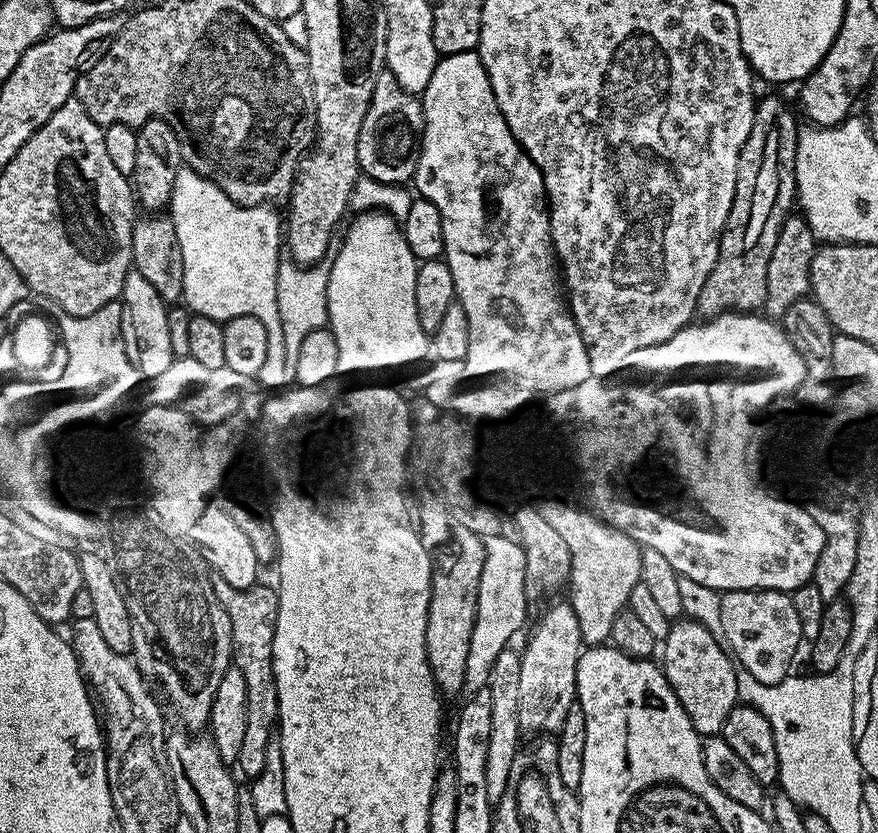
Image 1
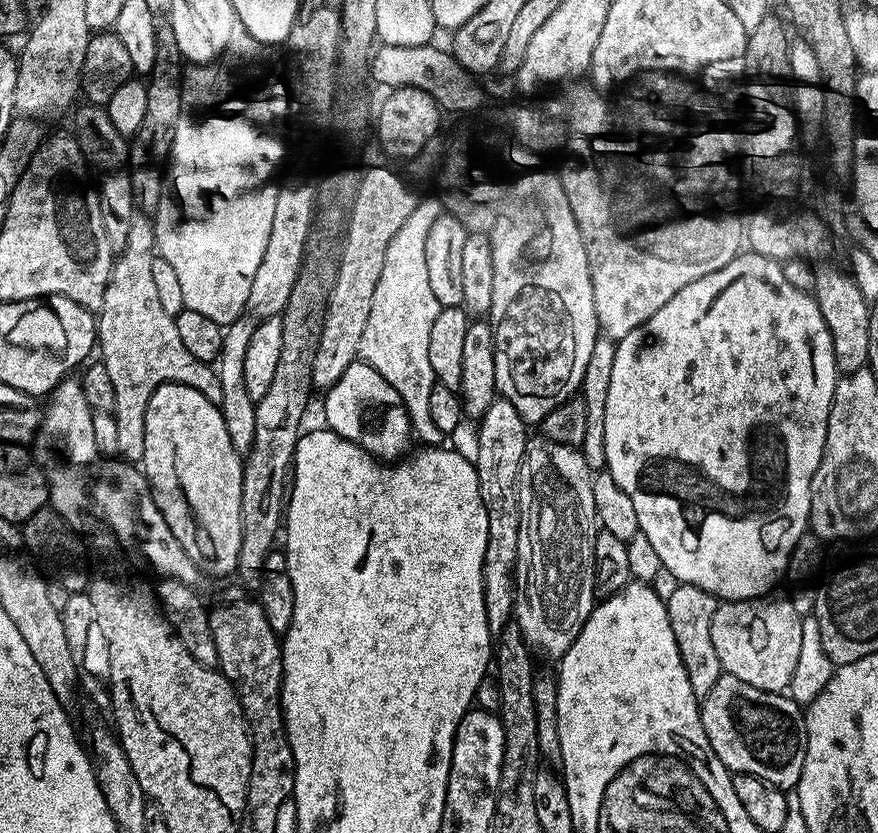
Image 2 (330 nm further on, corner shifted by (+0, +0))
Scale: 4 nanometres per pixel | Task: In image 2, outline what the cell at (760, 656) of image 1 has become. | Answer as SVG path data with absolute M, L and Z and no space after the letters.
M772 598L729 600L721 603L714 614L714 622L710 622L710 638L714 638L718 662L727 675L742 678L742 682L750 682L750 686L758 686L758 690L783 693L789 687L794 666L798 663L798 654L801 653L803 622L788 598L768 599Z

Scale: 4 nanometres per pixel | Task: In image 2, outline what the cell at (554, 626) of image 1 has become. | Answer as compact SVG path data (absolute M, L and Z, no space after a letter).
M529 439L528 448L524 451L524 464L520 467L518 481L518 495L520 498L520 533L518 534L518 558L516 559L516 574L514 577L514 623L522 630L524 641L529 648L540 652L544 656L559 658L574 646L574 638L582 630L582 626L592 613L596 591L594 590L594 546L596 545L596 533L598 521L596 519L596 507L594 506L594 490L592 489L592 476L590 469L584 461L584 454L579 447L568 444L559 444L556 440Z

